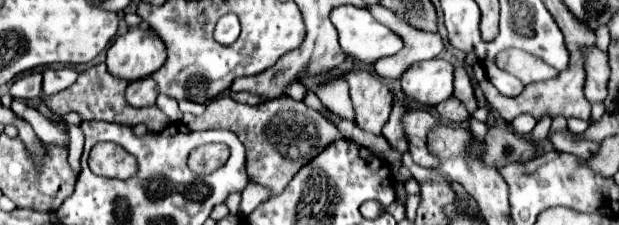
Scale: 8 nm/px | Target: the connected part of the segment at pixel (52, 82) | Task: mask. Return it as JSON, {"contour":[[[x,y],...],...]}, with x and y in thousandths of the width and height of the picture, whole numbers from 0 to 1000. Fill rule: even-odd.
{"contour":[[[113,298],[103,307],[74,307],[71,316],[71,422],[87,422],[100,396],[110,396],[123,360],[126,324]]]}

